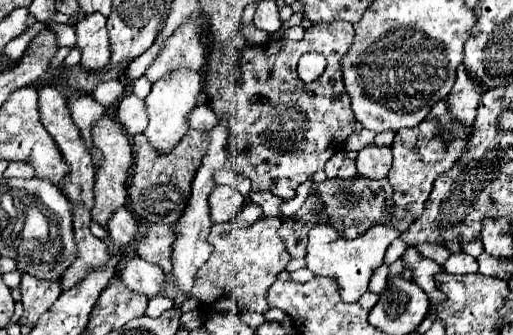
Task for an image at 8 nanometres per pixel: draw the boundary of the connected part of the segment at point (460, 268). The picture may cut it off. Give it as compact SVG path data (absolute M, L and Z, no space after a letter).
M456 253L450 255L450 259L444 263L444 269L452 275L466 275L466 273L478 273L478 261L472 255Z

